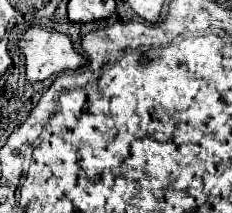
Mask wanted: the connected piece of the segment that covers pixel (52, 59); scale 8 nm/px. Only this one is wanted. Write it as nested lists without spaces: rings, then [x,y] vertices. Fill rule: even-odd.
[[[38,26],[28,28],[18,40],[18,46],[26,58],[26,78],[30,82],[46,80],[66,70],[78,70],[86,64],[86,58],[74,50],[66,34]]]

